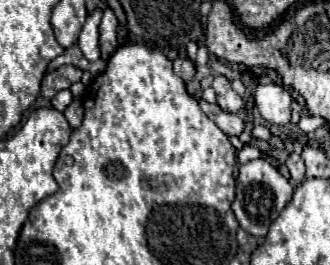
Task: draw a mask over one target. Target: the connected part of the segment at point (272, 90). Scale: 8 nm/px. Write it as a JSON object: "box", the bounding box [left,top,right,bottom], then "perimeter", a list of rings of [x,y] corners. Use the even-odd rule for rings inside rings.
{"box":[254,84,294,124],"perimeter":[[[260,84],[254,92],[254,104],[262,118],[270,124],[290,124],[292,102],[294,98],[290,96],[290,92],[278,84]]]}

